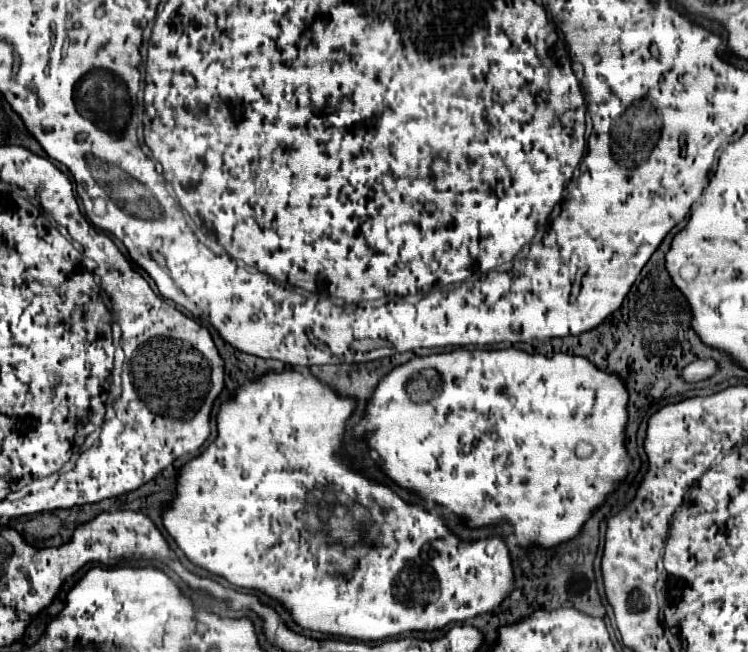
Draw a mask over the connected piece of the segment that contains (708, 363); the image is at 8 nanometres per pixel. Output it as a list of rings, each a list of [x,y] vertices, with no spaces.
[[[713,358],[695,360],[695,362],[691,362],[691,364],[683,370],[683,378],[685,378],[687,382],[699,382],[699,380],[711,378],[717,370],[719,370],[719,364],[717,364]]]

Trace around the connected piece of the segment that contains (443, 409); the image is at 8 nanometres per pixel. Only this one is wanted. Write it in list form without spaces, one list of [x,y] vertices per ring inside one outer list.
[[[455,350],[447,354],[433,354],[425,358],[413,358],[403,366],[397,366],[389,372],[377,386],[371,402],[367,404],[365,418],[355,426],[355,438],[369,440],[369,446],[383,460],[383,472],[407,490],[415,490],[423,500],[431,500],[435,504],[445,506],[447,510],[455,510],[457,514],[469,520],[469,526],[487,526],[509,522],[515,530],[515,538],[521,546],[539,544],[543,548],[559,546],[571,538],[575,538],[585,524],[585,520],[593,514],[597,506],[603,504],[605,496],[615,490],[617,482],[627,476],[627,450],[625,450],[625,424],[627,424],[627,390],[621,378],[597,370],[589,360],[581,356],[555,354],[545,358],[541,354],[527,354],[521,350]]]

